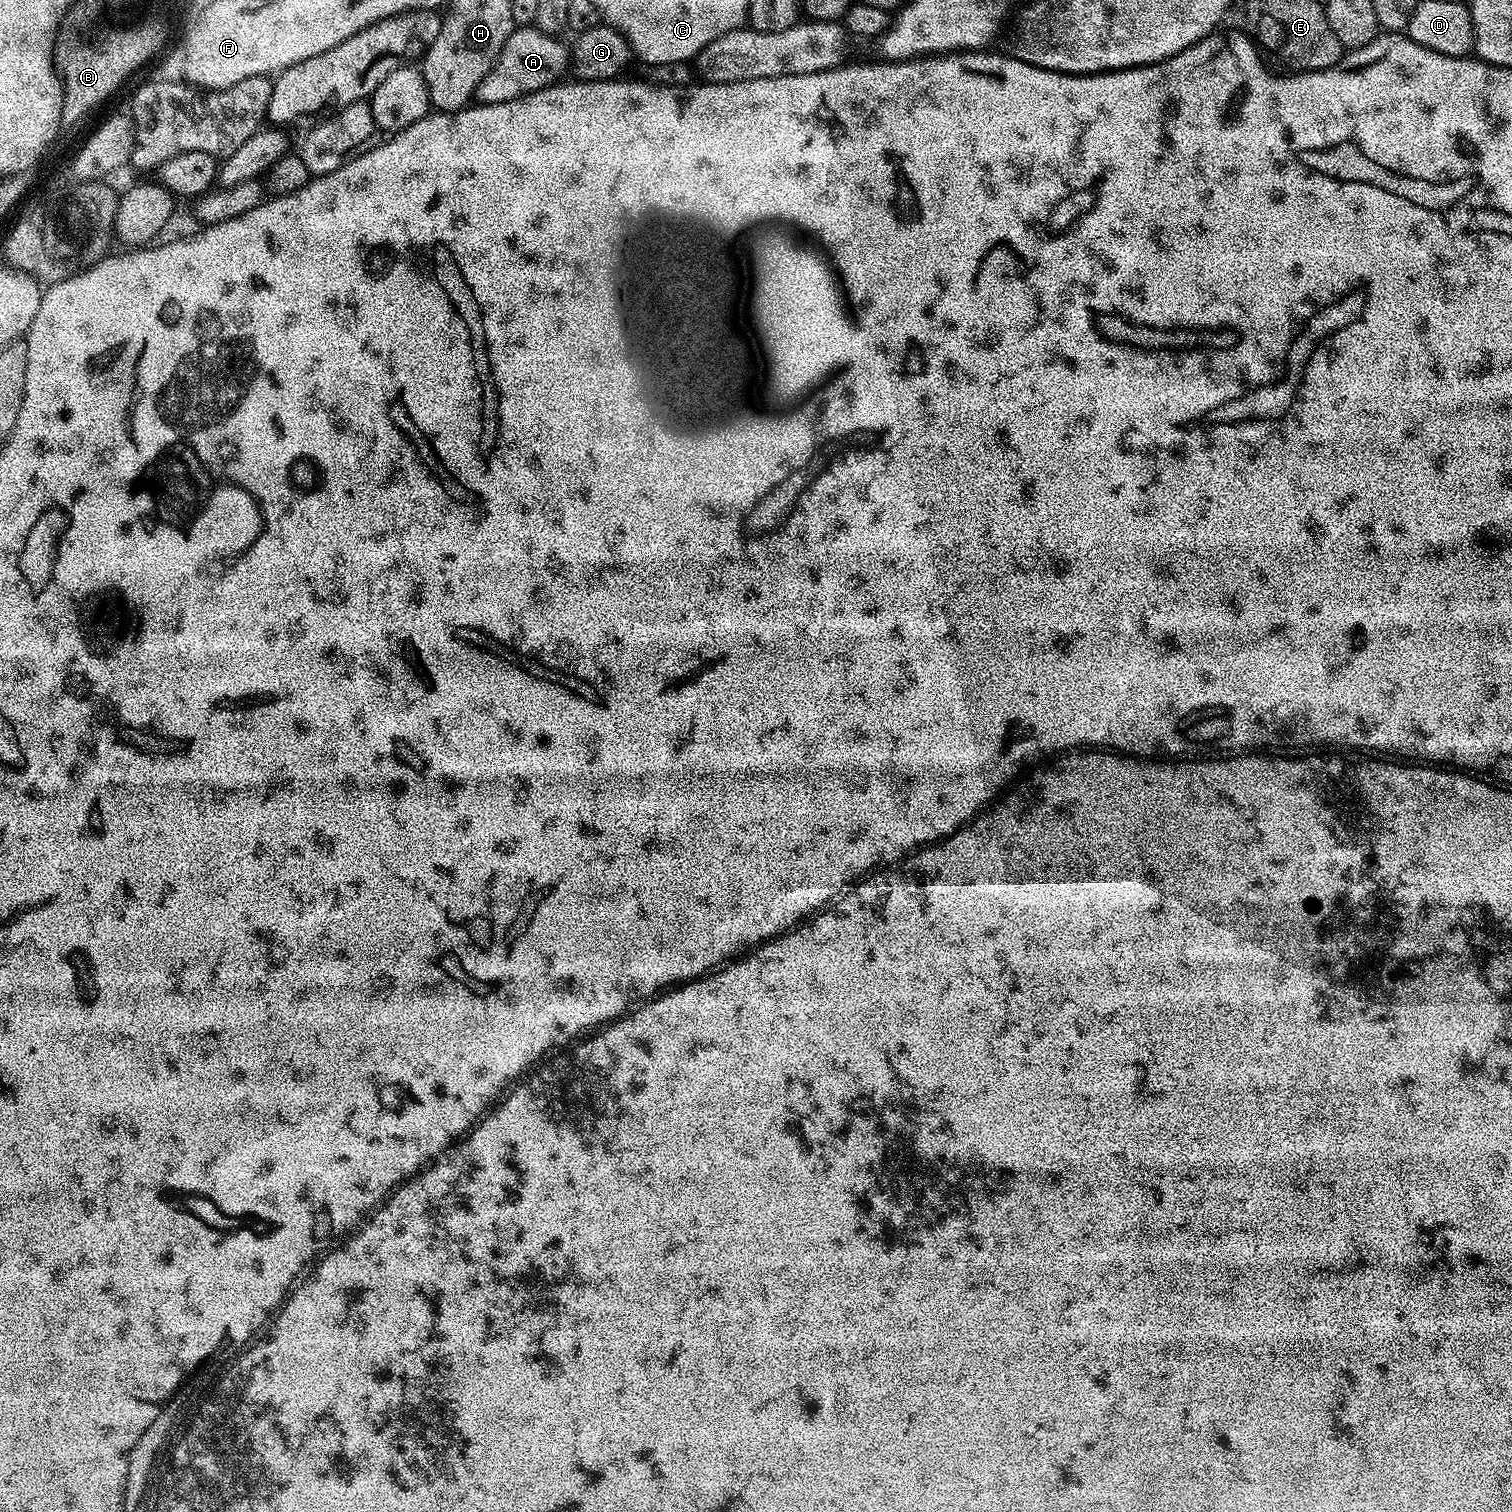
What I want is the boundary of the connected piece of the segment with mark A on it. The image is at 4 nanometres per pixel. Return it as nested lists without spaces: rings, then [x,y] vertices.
[[[520,26],[506,38],[496,64],[486,74],[476,91],[475,99],[481,104],[497,104],[540,92],[552,84],[561,83],[570,72],[570,48],[560,41],[559,35],[543,32],[535,26]]]

